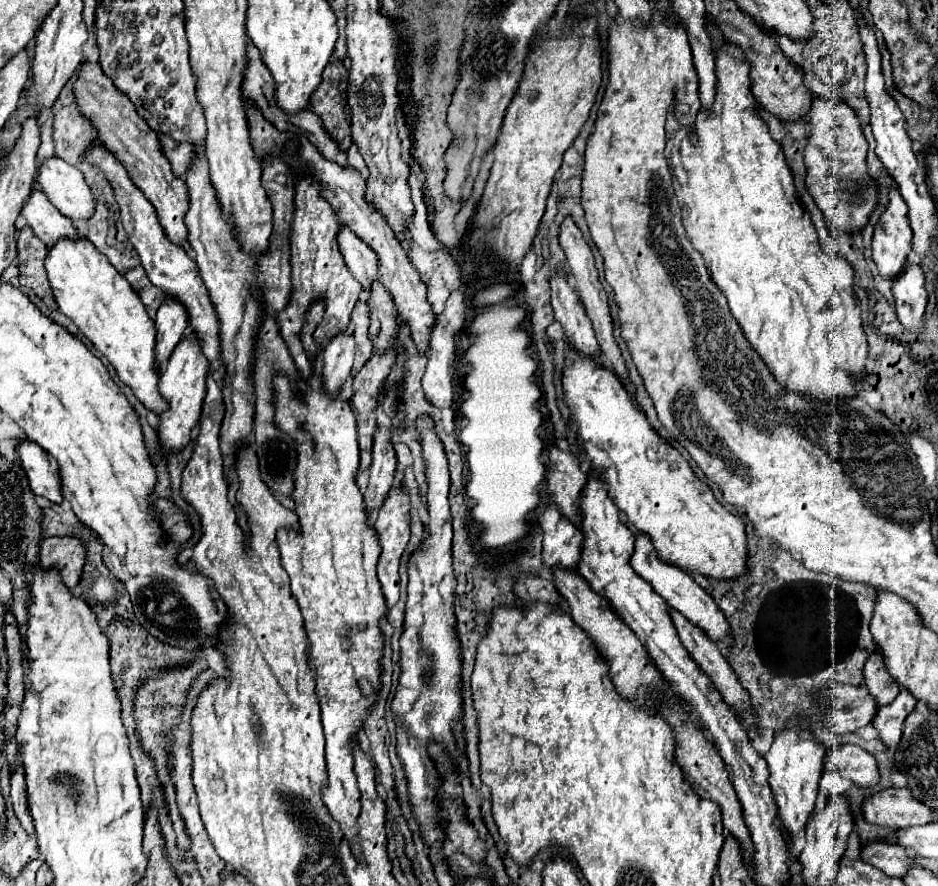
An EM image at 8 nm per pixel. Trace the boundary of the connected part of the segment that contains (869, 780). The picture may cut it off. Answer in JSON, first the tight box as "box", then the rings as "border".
{"box":[826,745,878,787],"border":[[[840,745],[826,753],[826,769],[838,771],[844,779],[870,787],[878,783],[876,759],[858,745]]]}

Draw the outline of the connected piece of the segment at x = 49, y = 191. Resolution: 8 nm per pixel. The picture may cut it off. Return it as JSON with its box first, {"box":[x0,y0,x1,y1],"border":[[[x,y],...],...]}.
{"box":[38,157,94,221],"border":[[[52,157],[40,165],[38,183],[50,203],[68,219],[76,221],[92,217],[94,199],[90,187],[76,167],[68,165],[60,157]]]}

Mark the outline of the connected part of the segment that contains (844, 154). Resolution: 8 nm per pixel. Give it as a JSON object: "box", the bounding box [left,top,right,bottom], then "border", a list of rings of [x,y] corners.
{"box":[804,95,876,233],"border":[[[812,95],[812,109],[808,111],[810,135],[804,149],[804,163],[808,167],[806,187],[816,205],[824,211],[828,227],[836,231],[852,233],[868,223],[868,217],[876,203],[876,183],[866,171],[868,143],[862,135],[856,113],[844,105],[844,101],[830,101],[820,95]]]}

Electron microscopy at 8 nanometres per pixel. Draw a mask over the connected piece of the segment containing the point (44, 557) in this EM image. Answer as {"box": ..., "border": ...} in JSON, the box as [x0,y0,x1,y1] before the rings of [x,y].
{"box":[40,537,84,589],"border":[[[50,537],[40,541],[40,565],[44,569],[58,569],[62,583],[68,589],[74,589],[74,585],[78,585],[84,557],[84,543],[76,537]]]}

